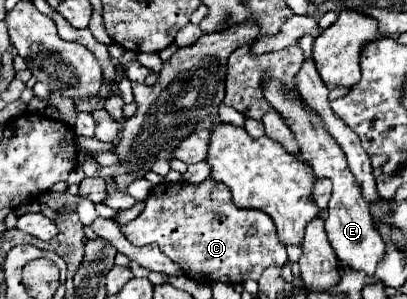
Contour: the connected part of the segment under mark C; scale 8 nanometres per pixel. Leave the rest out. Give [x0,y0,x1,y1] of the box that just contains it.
[121,179,287,283]

